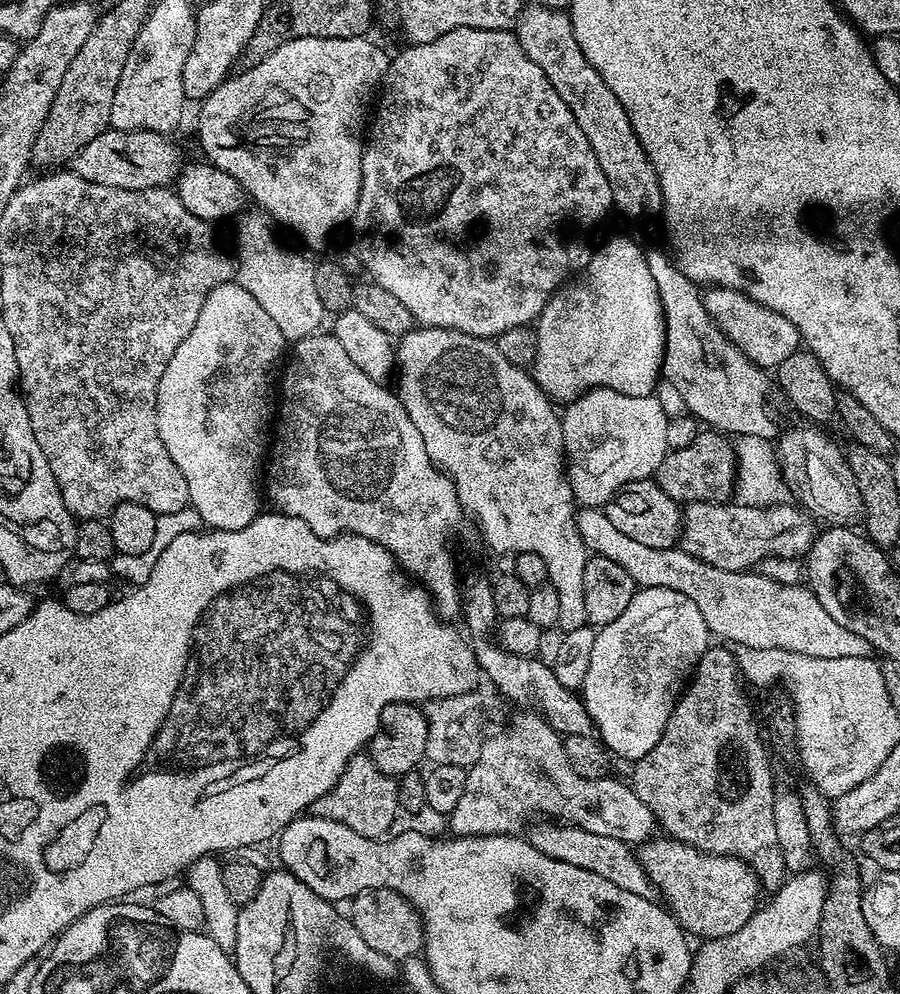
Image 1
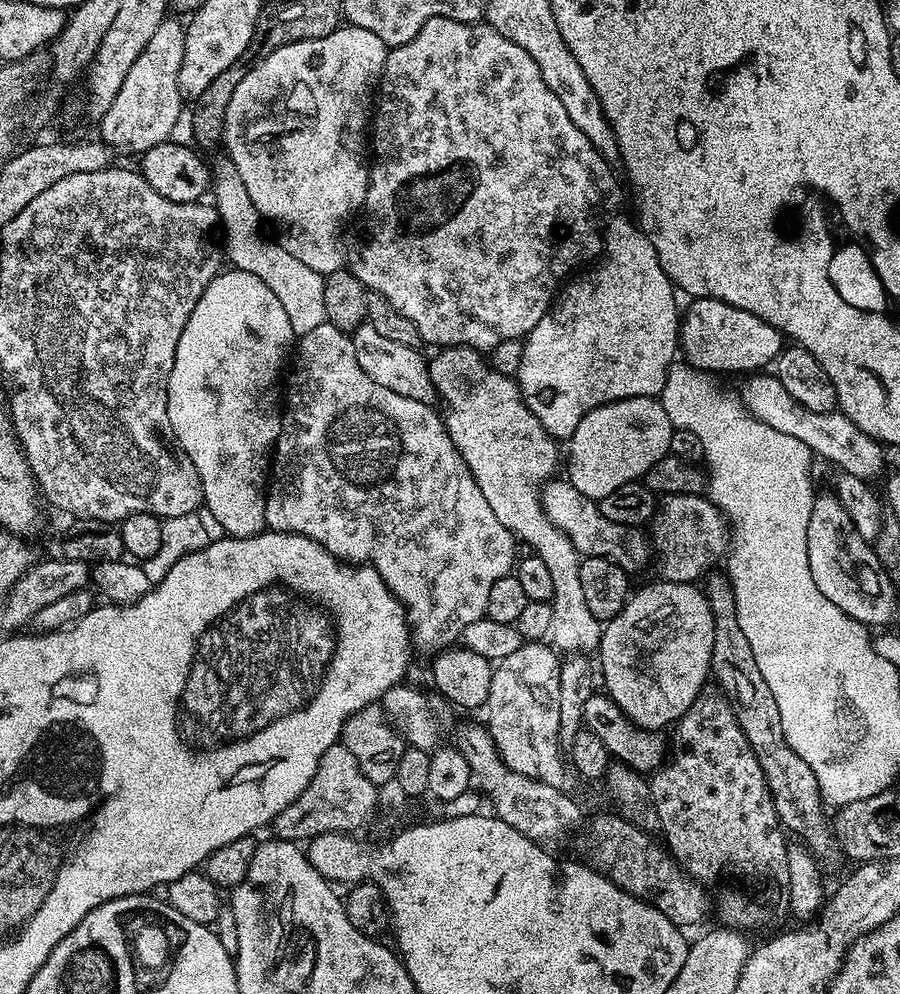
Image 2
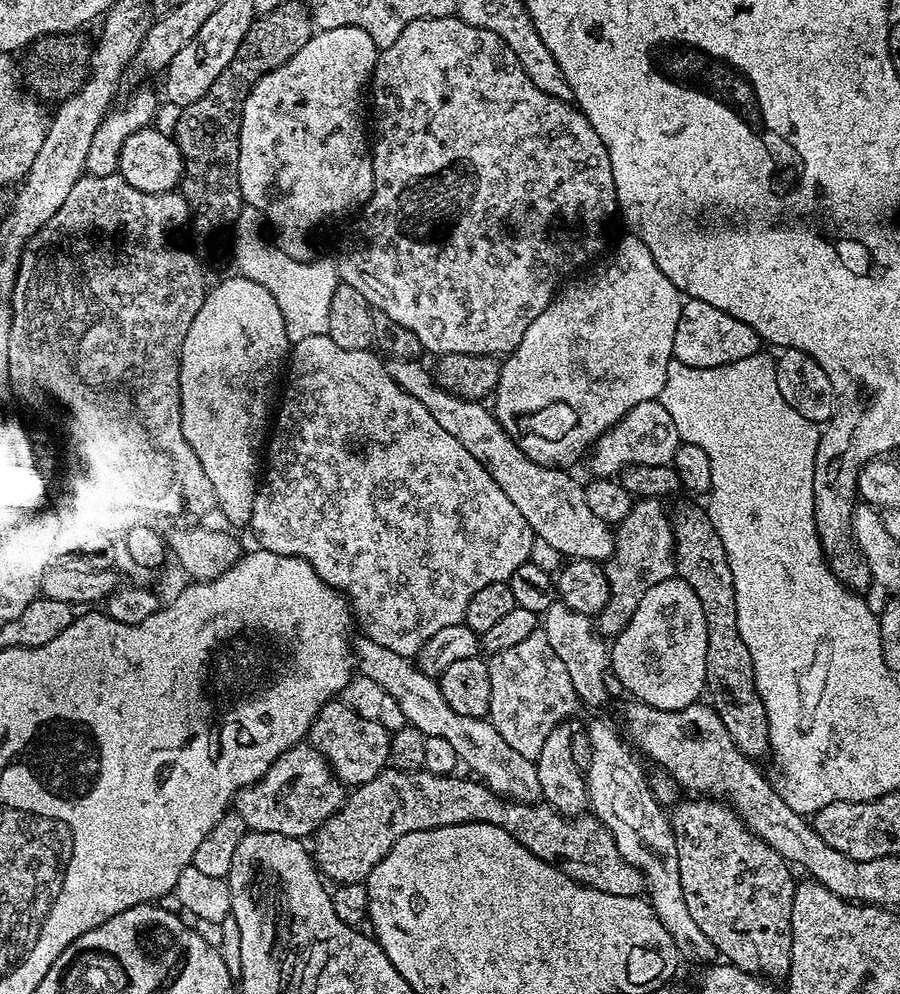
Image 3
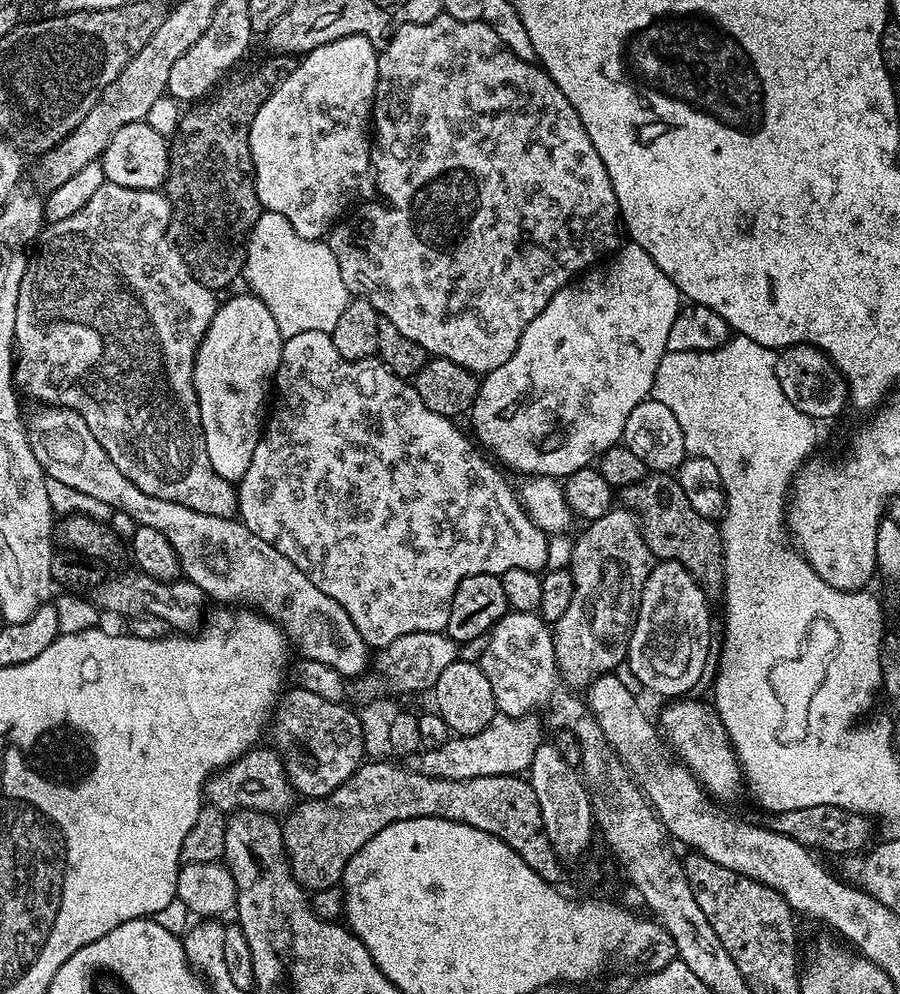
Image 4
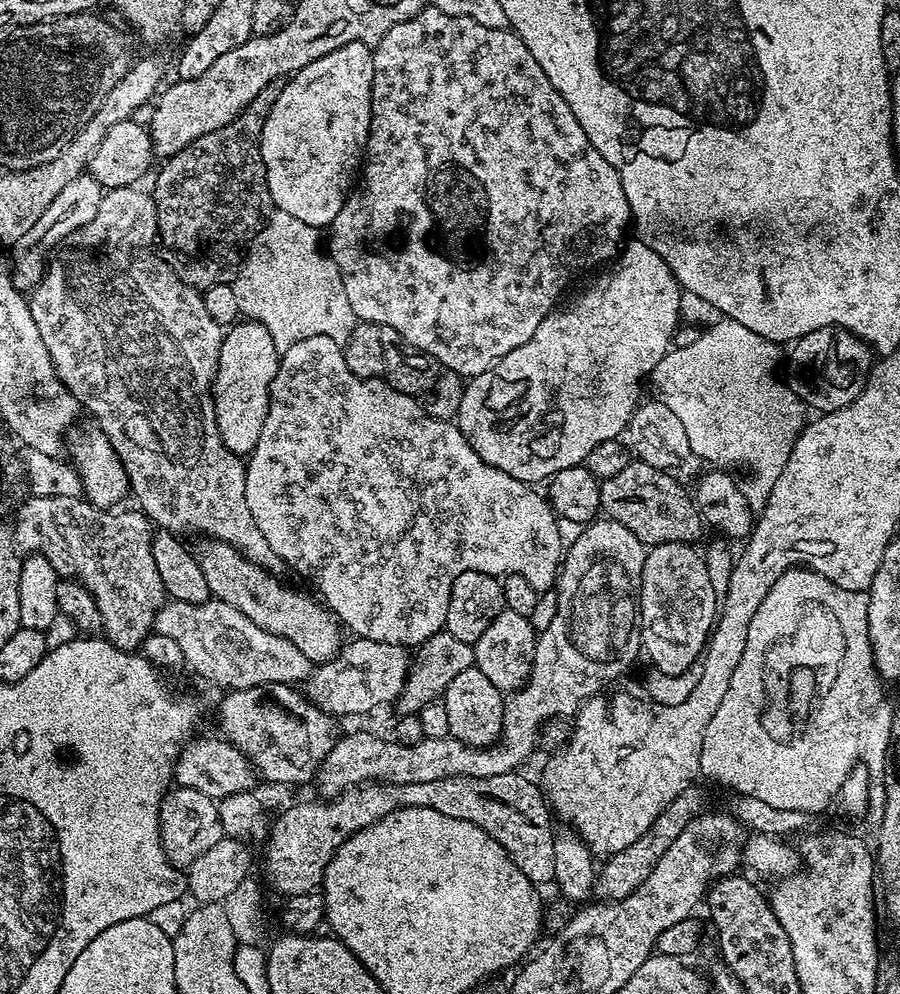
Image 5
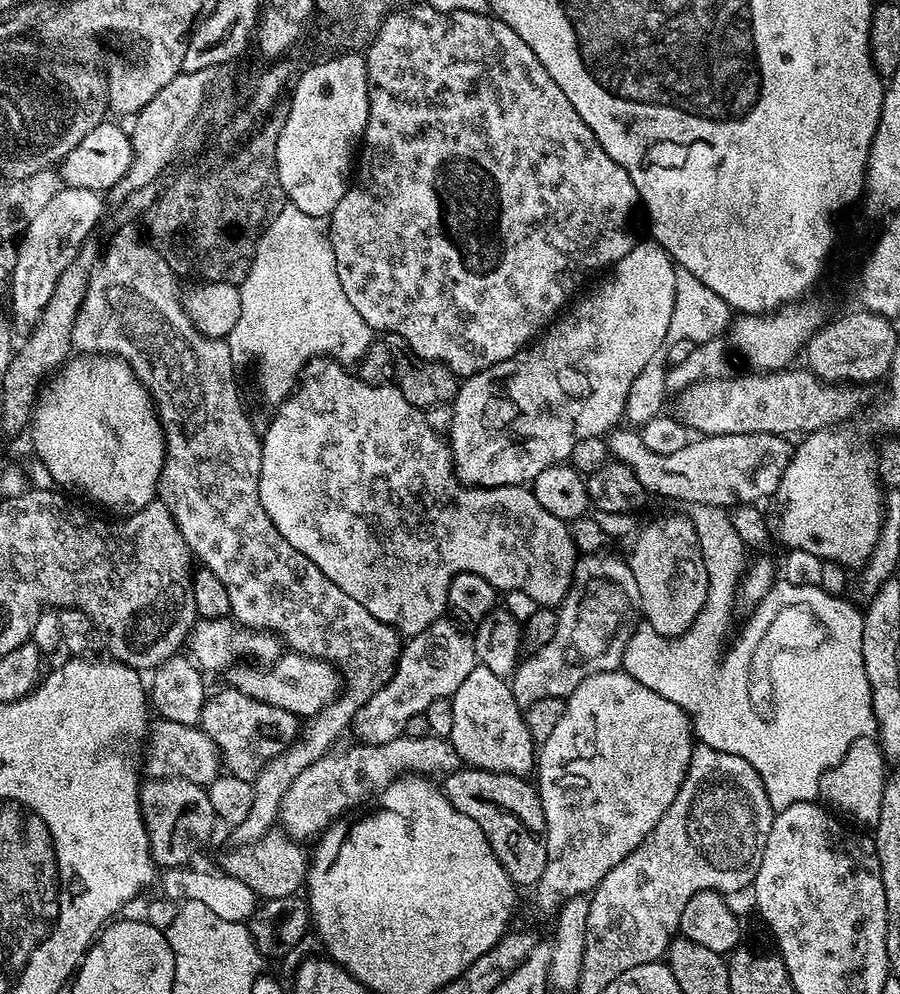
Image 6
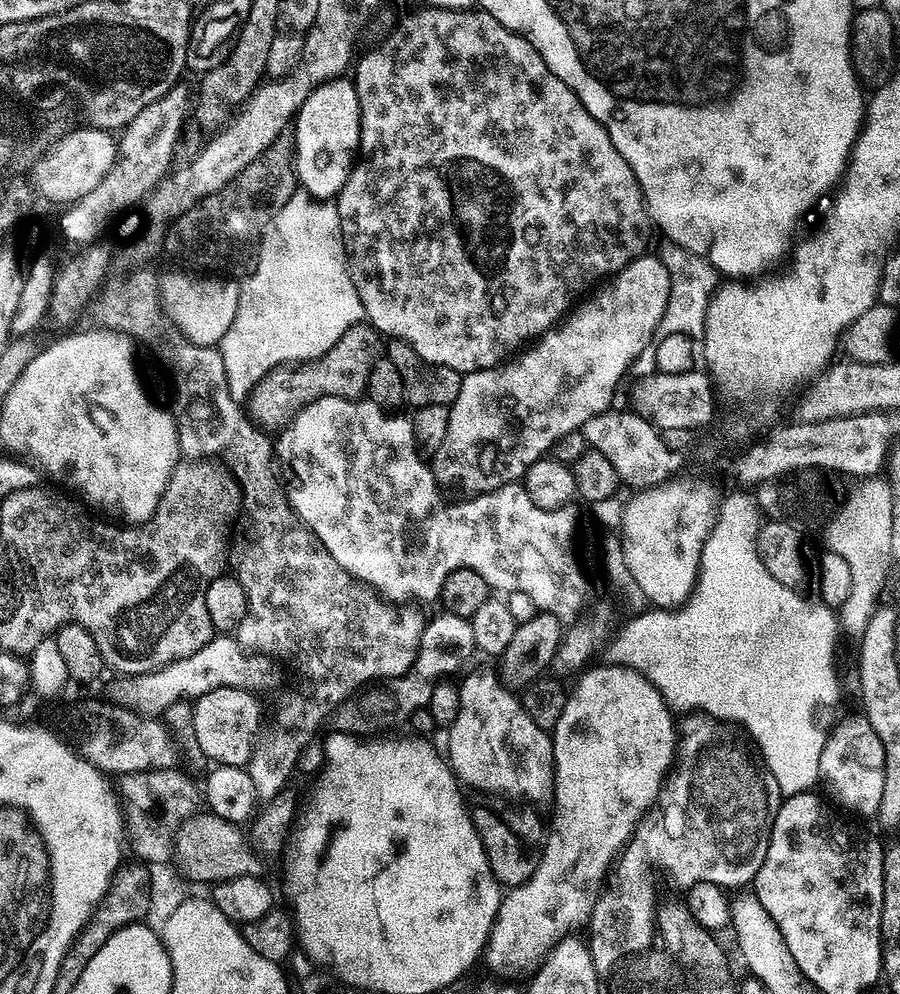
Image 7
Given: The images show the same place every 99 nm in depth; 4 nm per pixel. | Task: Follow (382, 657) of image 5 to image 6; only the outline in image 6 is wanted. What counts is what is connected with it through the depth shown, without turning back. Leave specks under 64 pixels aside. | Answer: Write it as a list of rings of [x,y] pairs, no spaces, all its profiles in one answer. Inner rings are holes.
[[[291,650],[281,654],[271,666],[236,666],[231,669],[230,675],[231,687],[250,698],[292,712],[297,718],[318,715],[342,691],[342,677],[334,665],[313,656],[300,656]]]

